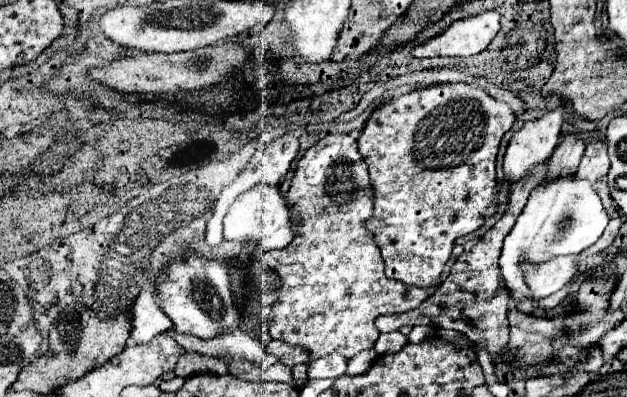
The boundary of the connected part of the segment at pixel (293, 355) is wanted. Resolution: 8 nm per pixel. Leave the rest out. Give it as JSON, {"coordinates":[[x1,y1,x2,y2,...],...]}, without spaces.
{"coordinates":[[277,341,277,345,281,347,279,363,283,363,287,367,293,367,297,363,307,363,307,353,301,347,291,347,291,345,285,345,281,341]]}

